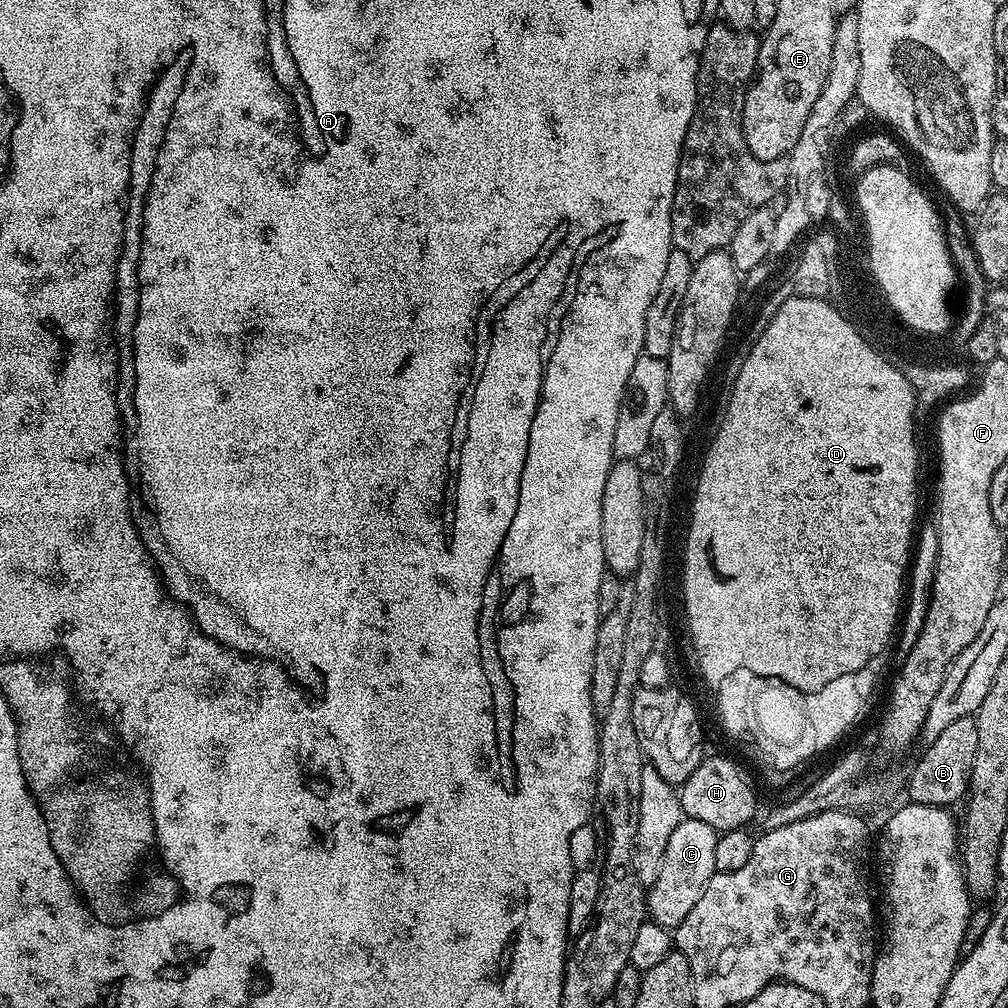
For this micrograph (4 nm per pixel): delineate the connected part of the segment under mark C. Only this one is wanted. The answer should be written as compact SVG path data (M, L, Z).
M683 819L680 825L670 834L670 843L666 846L666 854L662 854L662 870L658 870L658 878L654 878L652 887L646 892L646 912L652 921L669 930L675 930L682 918L694 910L698 898L702 898L702 890L717 873L714 866L714 846L718 833L706 822Z

